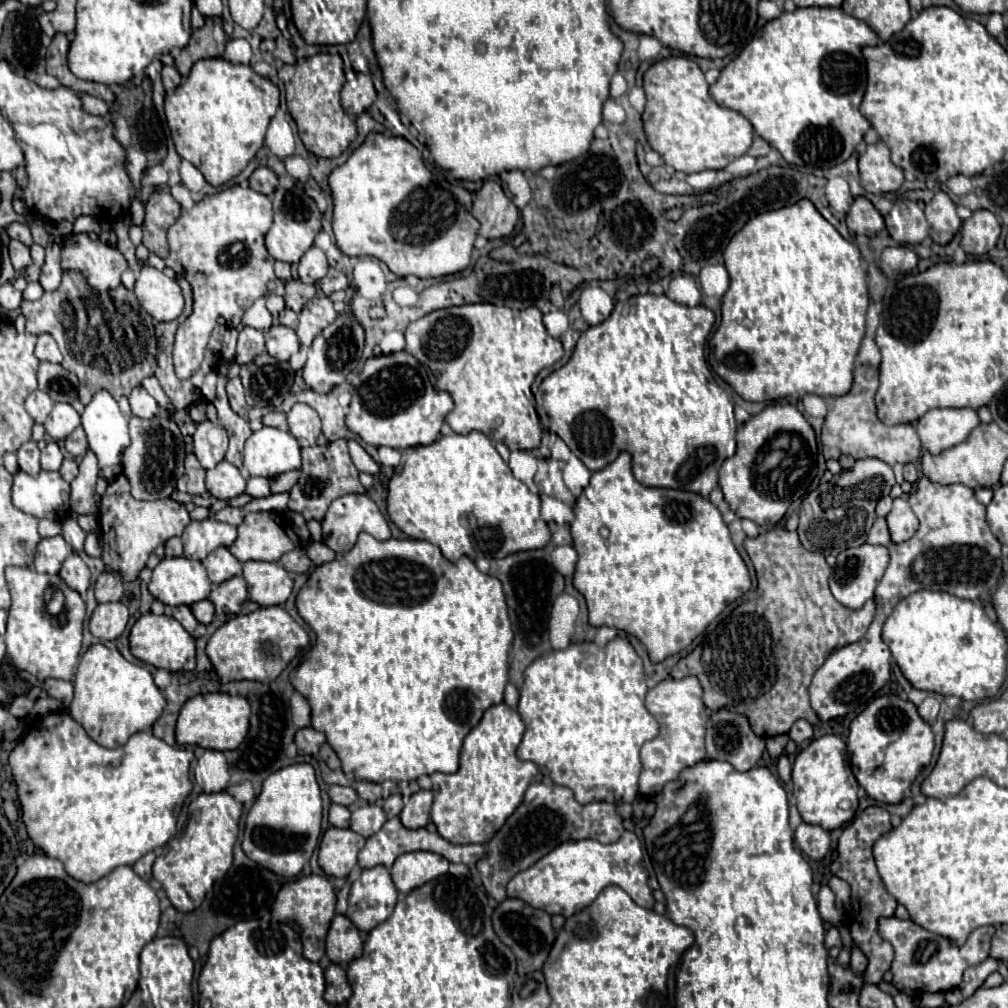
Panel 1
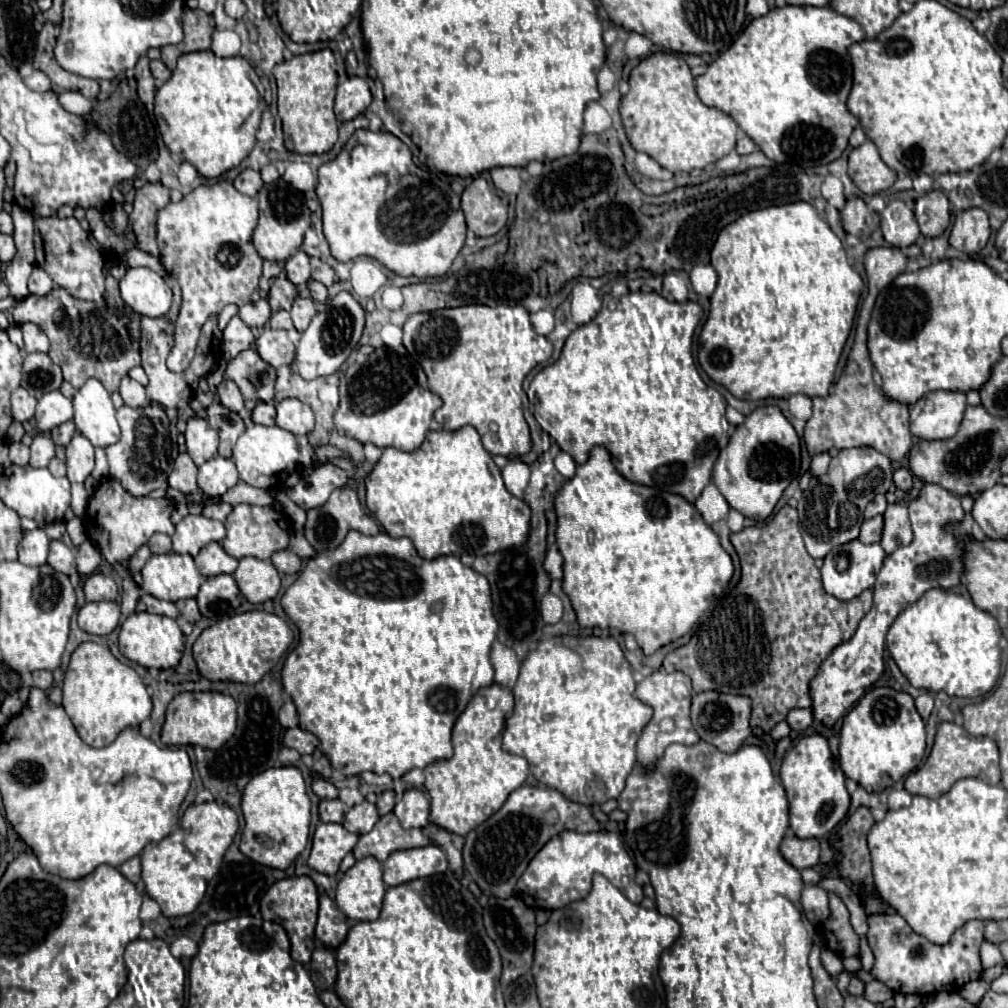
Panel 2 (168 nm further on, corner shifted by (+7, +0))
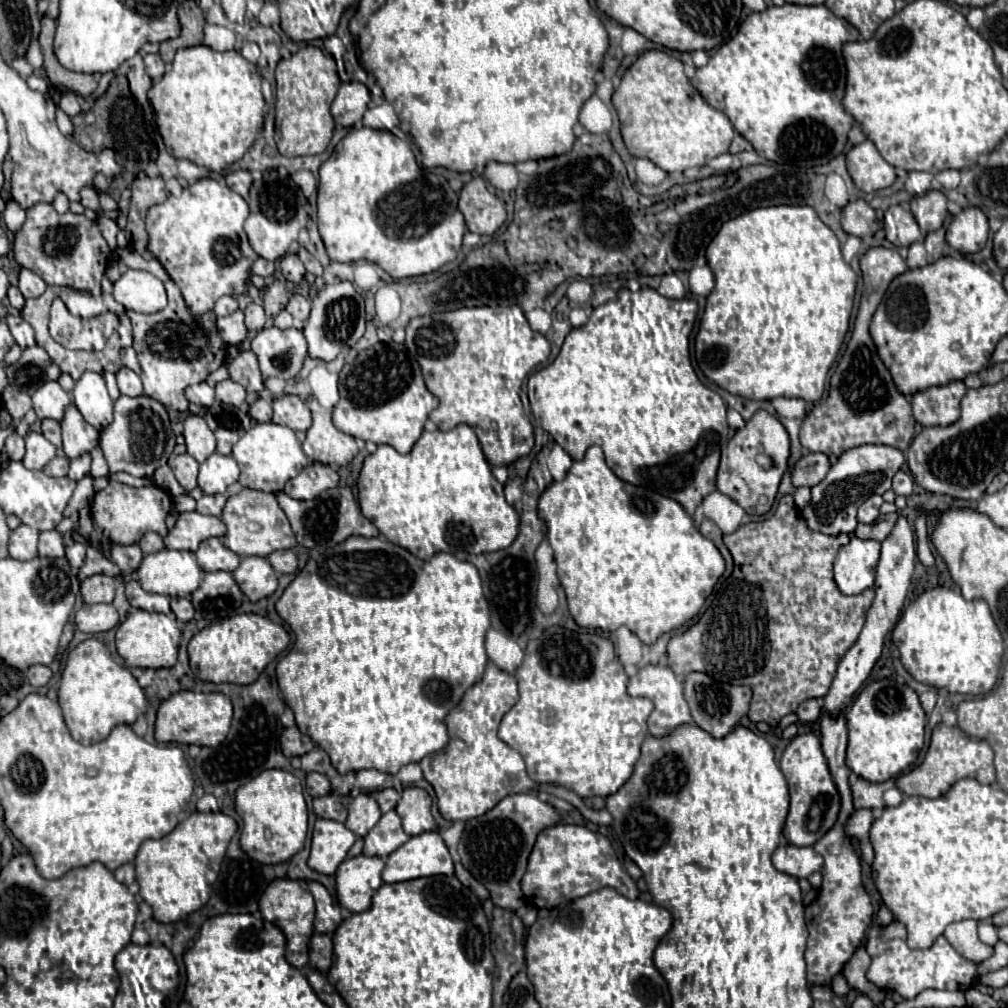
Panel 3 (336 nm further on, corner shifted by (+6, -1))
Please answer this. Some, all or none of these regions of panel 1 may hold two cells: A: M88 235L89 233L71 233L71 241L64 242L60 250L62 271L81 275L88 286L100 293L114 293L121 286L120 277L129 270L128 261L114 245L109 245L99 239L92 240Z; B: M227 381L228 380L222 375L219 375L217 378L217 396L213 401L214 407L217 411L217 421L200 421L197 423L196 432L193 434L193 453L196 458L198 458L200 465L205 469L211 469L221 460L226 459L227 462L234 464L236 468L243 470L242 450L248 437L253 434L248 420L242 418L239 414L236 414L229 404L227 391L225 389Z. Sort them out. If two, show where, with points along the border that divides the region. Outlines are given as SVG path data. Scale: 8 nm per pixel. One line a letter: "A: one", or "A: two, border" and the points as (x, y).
A: one
B: two, border (216, 422), (225, 430), (228, 436), (228, 446), (224, 454), (225, 458)

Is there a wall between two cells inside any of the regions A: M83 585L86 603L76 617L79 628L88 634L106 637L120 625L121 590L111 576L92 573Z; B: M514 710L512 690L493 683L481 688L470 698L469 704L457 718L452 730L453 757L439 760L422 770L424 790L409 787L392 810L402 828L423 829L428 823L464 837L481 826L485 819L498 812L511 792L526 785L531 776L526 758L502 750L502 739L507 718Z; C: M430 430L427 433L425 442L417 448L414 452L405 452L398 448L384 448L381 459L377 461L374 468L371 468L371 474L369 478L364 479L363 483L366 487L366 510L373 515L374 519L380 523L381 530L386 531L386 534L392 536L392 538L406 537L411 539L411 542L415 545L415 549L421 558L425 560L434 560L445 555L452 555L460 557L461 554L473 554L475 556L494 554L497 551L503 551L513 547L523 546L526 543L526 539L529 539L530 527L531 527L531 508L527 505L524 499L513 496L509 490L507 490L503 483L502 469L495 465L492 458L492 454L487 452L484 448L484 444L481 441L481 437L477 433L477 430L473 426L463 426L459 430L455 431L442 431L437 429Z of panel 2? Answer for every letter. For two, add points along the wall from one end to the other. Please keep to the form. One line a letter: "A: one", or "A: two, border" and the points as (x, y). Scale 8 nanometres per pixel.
A: two, border (118, 600), (102, 600), (86, 602)
B: two, border (424, 789), (429, 798), (430, 822)
C: one

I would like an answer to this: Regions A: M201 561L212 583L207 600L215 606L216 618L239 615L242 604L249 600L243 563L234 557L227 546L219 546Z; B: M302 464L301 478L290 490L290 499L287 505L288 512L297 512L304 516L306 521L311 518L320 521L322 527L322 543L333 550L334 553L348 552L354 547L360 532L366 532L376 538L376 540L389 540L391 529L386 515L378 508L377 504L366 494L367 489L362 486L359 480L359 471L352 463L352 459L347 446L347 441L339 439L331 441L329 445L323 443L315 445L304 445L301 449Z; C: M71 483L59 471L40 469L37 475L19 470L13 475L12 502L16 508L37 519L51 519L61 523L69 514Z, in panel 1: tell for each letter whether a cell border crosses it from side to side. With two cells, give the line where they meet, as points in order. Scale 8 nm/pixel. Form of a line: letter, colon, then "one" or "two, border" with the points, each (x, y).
A: two, border (242, 577), (229, 577), (212, 585)
B: two, border (365, 493), (344, 493), (339, 495), (325, 511), (321, 521)
C: one

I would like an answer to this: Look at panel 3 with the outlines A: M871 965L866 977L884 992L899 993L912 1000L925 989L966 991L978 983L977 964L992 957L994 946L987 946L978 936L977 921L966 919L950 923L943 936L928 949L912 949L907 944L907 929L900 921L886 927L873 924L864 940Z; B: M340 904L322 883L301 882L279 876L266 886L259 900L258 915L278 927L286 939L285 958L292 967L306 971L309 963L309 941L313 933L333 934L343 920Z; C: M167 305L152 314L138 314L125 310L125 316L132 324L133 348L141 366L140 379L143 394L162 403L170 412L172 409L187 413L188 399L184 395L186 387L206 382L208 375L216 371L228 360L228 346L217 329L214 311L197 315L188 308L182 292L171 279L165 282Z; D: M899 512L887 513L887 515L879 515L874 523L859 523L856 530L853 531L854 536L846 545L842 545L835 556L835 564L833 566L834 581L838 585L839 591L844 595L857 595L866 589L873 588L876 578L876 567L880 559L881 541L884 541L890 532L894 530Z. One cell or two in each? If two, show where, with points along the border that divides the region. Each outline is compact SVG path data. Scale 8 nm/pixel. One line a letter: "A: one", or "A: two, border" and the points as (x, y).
A: two, border (942, 936), (965, 958), (977, 963)
B: two, border (306, 883), (306, 888), (314, 902), (312, 926), (315, 931)
C: one
D: two, border (854, 536), (873, 538), (880, 542)

